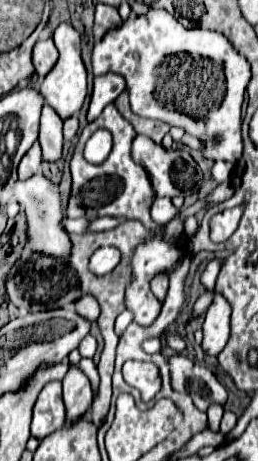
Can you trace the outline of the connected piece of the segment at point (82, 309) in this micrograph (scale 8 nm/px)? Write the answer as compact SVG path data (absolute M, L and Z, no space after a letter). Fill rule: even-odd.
M83 295L75 302L77 313L83 318L93 322L100 315L100 306L92 295Z

